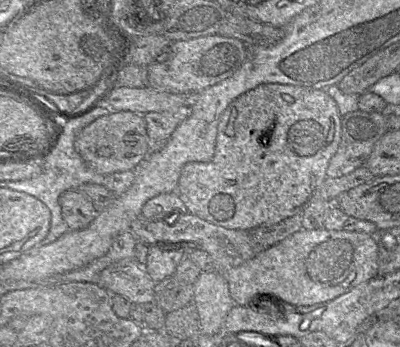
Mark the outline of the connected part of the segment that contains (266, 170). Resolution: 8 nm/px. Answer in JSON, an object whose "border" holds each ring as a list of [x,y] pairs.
{"border":[[[278,83],[261,84],[236,98],[222,113],[217,127],[213,158],[206,163],[189,162],[185,164],[178,179],[176,192],[187,212],[216,226],[232,230],[253,230],[262,225],[277,224],[302,212],[310,201],[317,198],[318,190],[327,178],[326,171],[329,161],[336,153],[341,141],[341,118],[336,102],[325,90]]]}

